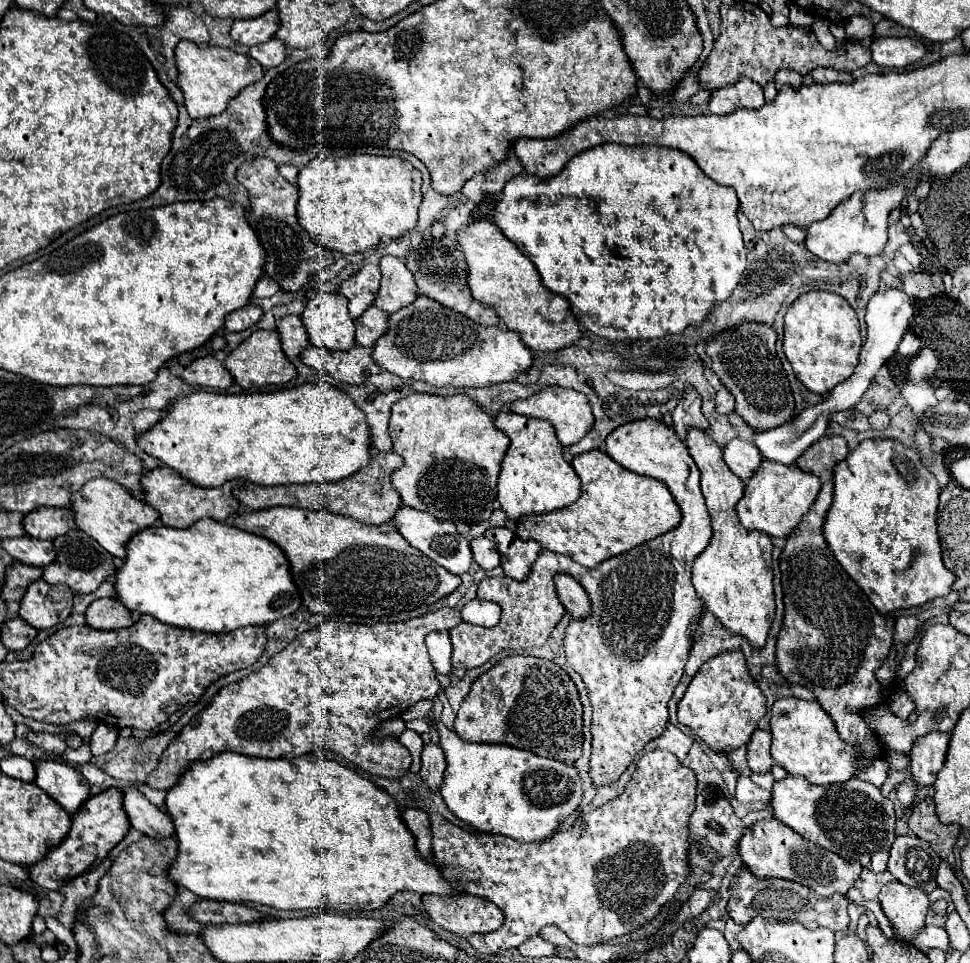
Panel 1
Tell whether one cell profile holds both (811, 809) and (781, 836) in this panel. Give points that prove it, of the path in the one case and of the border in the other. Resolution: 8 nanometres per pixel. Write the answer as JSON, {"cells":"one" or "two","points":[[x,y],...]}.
{"cells":"two","points":[[774,817],[808,841],[814,842],[831,852],[836,852],[845,860],[860,862],[864,867]]}

